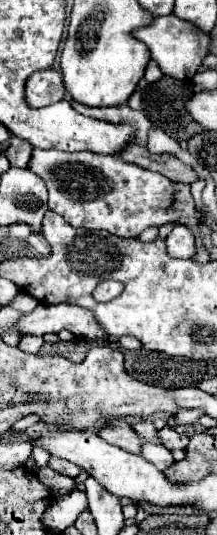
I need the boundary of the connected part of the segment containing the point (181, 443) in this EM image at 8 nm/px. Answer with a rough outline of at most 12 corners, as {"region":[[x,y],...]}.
{"region":[[170,427],[160,429],[162,445],[168,451],[186,449],[188,437]]}

